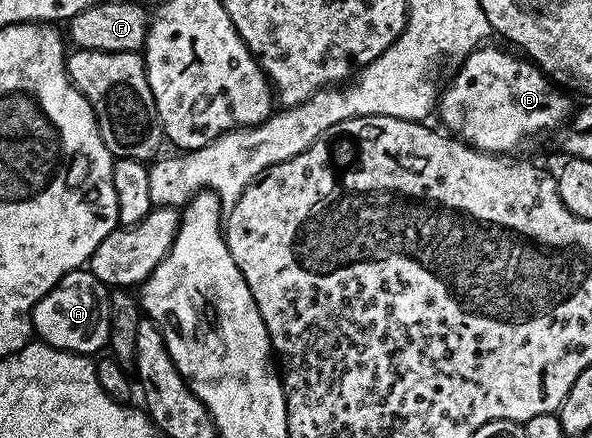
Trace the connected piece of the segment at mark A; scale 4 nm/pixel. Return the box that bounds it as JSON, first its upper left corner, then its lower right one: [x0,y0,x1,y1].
[31,267,110,354]

